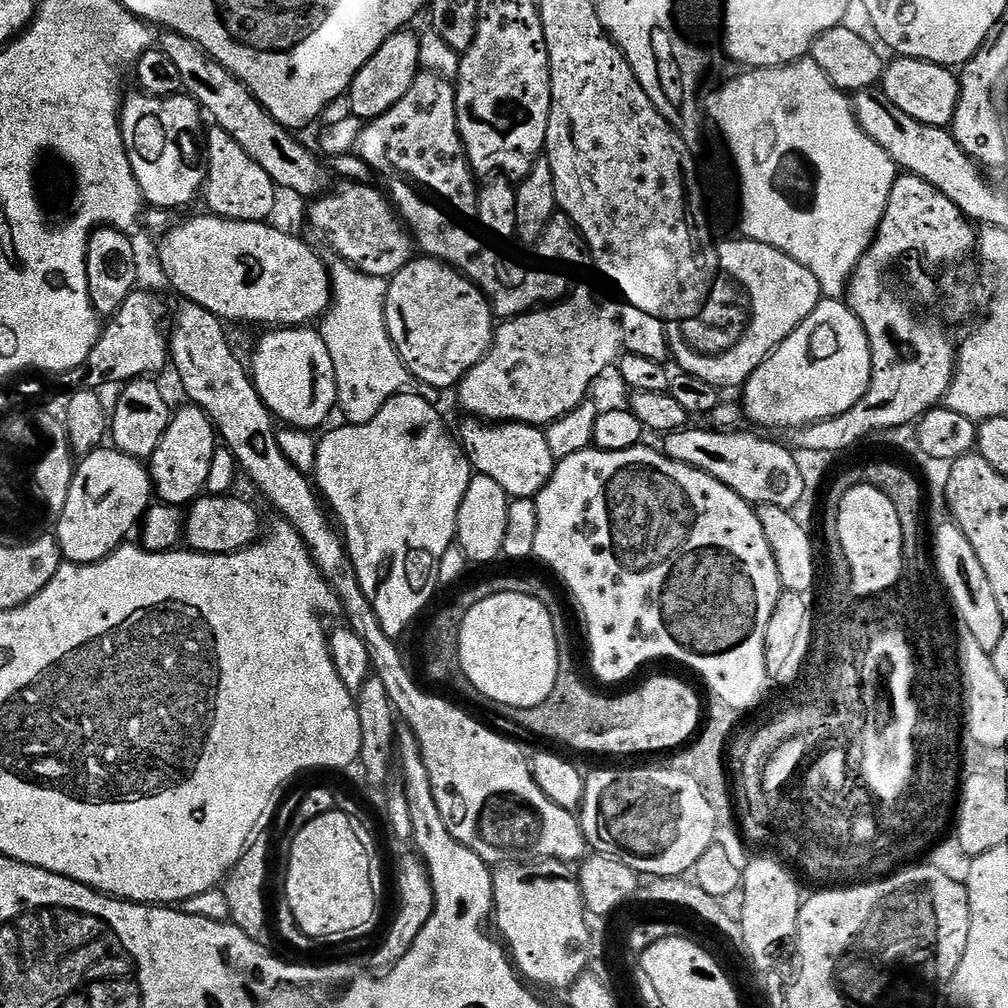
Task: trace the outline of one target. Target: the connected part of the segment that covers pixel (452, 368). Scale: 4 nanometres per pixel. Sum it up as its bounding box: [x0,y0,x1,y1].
[386,258,498,390]

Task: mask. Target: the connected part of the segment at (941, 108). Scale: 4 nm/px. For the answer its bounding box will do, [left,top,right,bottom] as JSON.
[882,58,960,128]

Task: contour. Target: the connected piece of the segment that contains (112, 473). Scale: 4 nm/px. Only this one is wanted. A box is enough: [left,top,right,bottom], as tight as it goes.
[54,446,154,564]

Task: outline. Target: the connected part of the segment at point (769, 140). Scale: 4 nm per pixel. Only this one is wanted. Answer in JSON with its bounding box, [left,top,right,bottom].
[704,57,900,300]

